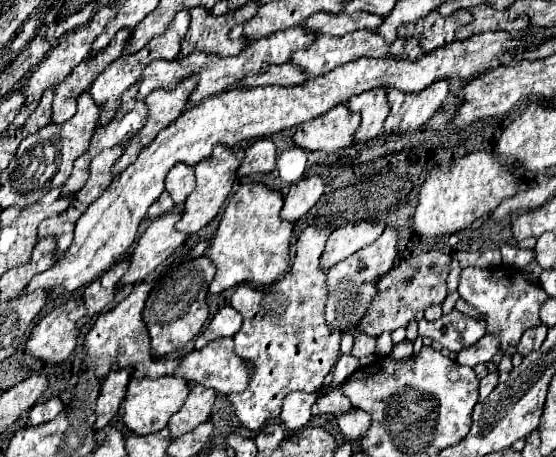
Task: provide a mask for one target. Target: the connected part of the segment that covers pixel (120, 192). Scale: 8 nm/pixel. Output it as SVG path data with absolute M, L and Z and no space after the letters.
M494 32L494 34L476 34L470 36L468 40L454 40L442 48L436 48L428 54L422 54L420 58L412 60L396 60L396 58L360 58L352 64L344 64L340 68L334 68L330 74L318 76L308 80L302 86L264 86L264 88L244 88L244 90L228 90L228 92L220 92L220 96L210 96L208 100L204 100L202 104L190 108L188 112L184 112L184 116L180 116L180 120L176 120L176 124L170 124L168 128L164 128L164 132L160 132L152 144L148 144L148 148L144 148L144 152L140 152L138 160L134 164L130 164L118 178L114 178L114 182L106 188L106 192L90 204L90 208L80 216L76 232L74 232L74 242L72 246L66 250L66 254L56 262L56 266L48 268L46 272L40 272L32 278L32 284L24 290L24 292L32 292L36 288L52 288L52 292L58 294L66 294L72 292L88 282L92 282L94 278L98 278L102 272L106 272L120 256L124 256L128 252L128 248L132 246L132 242L136 240L136 232L138 226L142 222L142 218L146 216L146 210L158 200L158 196L164 190L164 180L166 174L170 172L170 168L176 162L188 162L190 166L198 164L200 160L208 158L212 154L212 148L216 144L228 144L228 146L236 146L242 142L252 142L256 138L268 138L284 128L292 128L292 126L300 126L324 112L328 112L330 108L334 108L336 104L348 102L350 96L358 96L364 90L372 90L376 86L386 86L386 88L398 88L400 92L420 92L424 88L428 88L428 84L436 82L436 80L456 80L456 78L474 78L486 70L490 70L492 64L492 50L500 52L500 50L508 50L508 48L520 48L520 46L528 46L532 44L532 38L510 38L506 32Z

